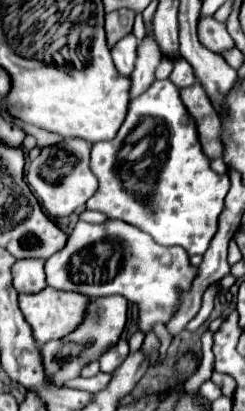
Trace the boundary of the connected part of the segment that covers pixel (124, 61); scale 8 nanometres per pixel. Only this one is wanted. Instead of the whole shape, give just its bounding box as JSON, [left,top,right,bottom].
[112,35,138,77]

